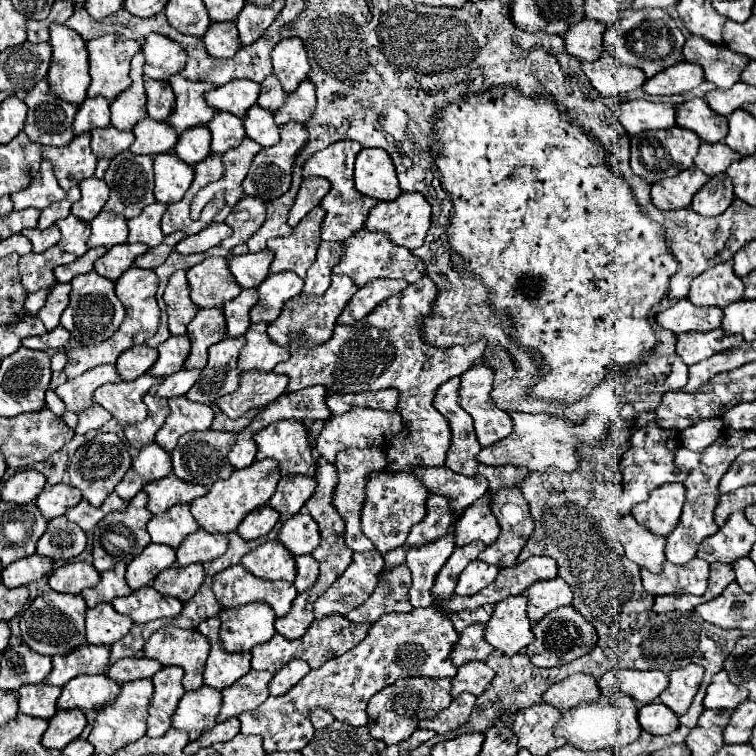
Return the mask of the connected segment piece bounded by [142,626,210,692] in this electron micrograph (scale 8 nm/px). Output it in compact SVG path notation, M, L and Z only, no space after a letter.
M164 626L156 630L144 644L144 654L158 660L164 666L176 664L184 668L184 688L198 690L210 652L210 642L198 630L182 630L176 626Z

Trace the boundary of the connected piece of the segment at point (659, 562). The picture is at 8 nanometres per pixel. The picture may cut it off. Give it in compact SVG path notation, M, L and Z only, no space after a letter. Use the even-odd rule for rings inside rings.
M630 514L624 516L618 524L618 540L626 548L626 556L636 562L640 568L646 568L658 574L664 566L664 536L656 536L644 526L640 526Z

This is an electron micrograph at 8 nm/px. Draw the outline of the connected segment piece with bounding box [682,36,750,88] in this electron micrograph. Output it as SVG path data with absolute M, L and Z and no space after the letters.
M690 36L682 48L684 60L700 64L704 68L704 78L718 88L730 88L740 80L744 66L750 58L744 54L736 54L726 46L704 42L704 38Z

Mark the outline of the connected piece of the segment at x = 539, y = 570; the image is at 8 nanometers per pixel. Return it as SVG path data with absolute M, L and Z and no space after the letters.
M530 556L528 560L512 566L512 568L502 568L498 578L486 586L482 592L472 594L472 596L462 596L460 600L456 596L446 598L440 602L440 608L450 614L450 612L460 612L460 610L474 610L484 604L496 604L504 600L506 596L518 596L524 594L524 590L538 582L538 580L552 580L556 578L556 562L548 556Z

